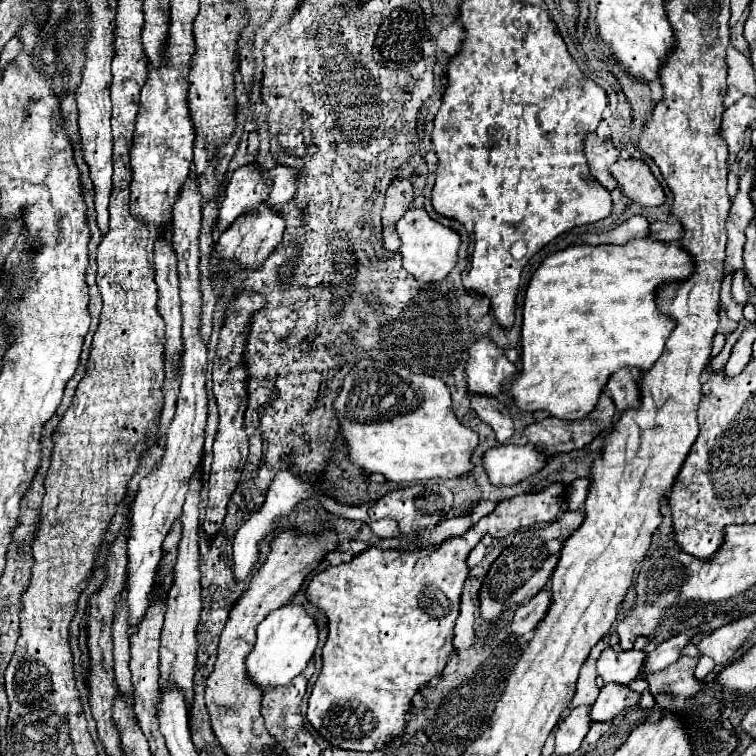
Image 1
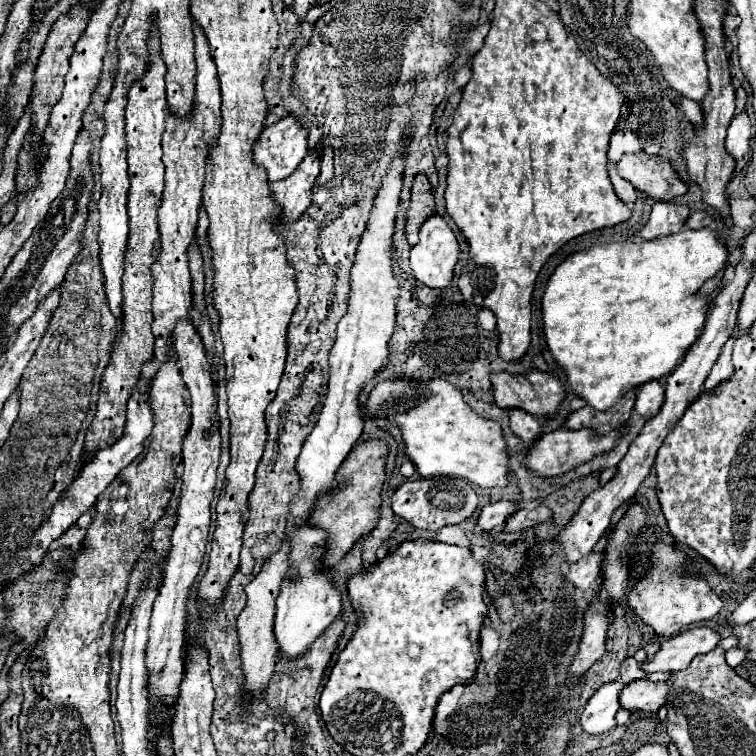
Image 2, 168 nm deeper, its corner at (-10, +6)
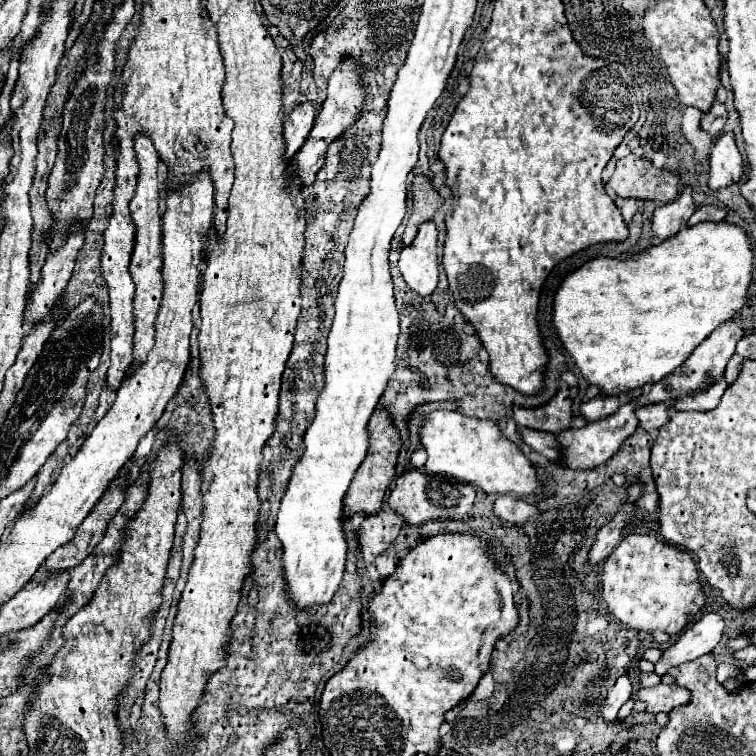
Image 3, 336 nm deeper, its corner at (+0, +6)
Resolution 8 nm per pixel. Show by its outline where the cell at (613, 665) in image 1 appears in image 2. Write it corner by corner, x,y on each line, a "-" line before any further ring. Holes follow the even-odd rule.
710,627
686,629
680,635
662,641
658,653
648,655
640,667
644,673
680,671
690,665
692,657
712,651
718,645
718,641
720,635

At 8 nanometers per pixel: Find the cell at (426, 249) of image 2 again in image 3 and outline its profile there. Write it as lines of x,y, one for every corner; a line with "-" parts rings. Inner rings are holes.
422,223
412,245
400,253
400,273
406,285
422,297
428,297
438,285
438,251
436,251
436,225

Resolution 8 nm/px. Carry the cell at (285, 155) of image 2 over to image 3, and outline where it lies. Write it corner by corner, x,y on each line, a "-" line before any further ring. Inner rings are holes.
304,101
292,111
290,121
284,123
286,157
294,157
306,143
308,133
314,127
314,119
316,119
316,107
312,101

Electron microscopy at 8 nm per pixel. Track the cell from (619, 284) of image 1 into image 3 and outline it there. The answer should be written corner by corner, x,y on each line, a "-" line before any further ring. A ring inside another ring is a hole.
698,223
694,227
686,227
682,231
678,231
674,237
662,241
660,245
654,245
634,257
628,257
624,261
620,259
608,259
608,257
596,257
588,263
584,263
578,271
570,273
558,287
556,295
554,295
554,325
558,329
558,335
566,347
566,351
574,357
578,369
582,371
582,375
586,377
586,381
590,385
598,385
602,389
604,395
618,395
618,393
626,393
630,389
642,387
646,383
658,383
660,379
668,377
670,373
674,373
674,369
678,369
690,355
692,351
722,323
732,321
734,317
738,317
742,313
742,307
748,301
748,287
752,283
752,259
754,259
754,251
750,245
750,239
746,235
746,231
738,225
732,223

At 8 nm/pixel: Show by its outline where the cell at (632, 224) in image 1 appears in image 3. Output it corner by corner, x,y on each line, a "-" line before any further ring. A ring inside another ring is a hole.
684,185
682,195
674,199
672,203
666,203
654,211
654,221
652,221
652,231
656,239
664,241
672,235
676,235
680,229
686,227
688,219
696,211
694,199
692,199
692,187

